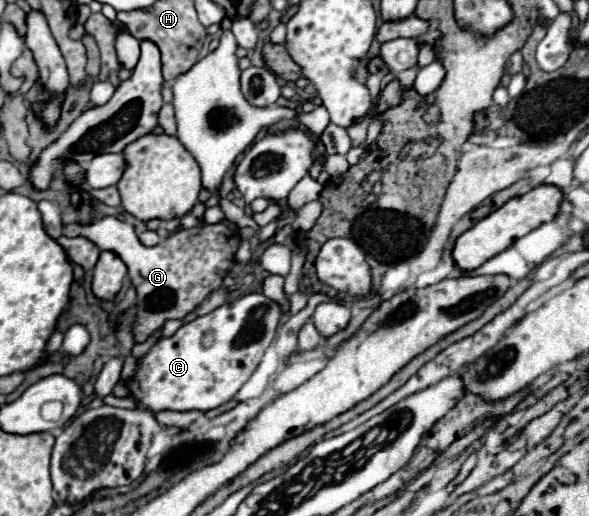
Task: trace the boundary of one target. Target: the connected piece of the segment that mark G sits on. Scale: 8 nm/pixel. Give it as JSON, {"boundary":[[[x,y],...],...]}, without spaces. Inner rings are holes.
{"boundary":[[[39,201],[37,203],[45,231],[59,239],[61,235],[67,237],[87,237],[93,241],[101,251],[113,251],[117,253],[127,269],[131,283],[137,289],[137,321],[133,327],[135,341],[143,343],[155,329],[163,327],[167,319],[183,319],[187,313],[199,307],[199,303],[219,289],[223,285],[223,277],[229,273],[231,263],[235,259],[235,253],[239,249],[237,239],[241,243],[241,237],[237,235],[237,225],[231,221],[221,221],[217,225],[201,223],[193,229],[183,229],[173,233],[169,239],[157,243],[155,247],[141,245],[135,229],[131,223],[121,221],[113,215],[93,217],[87,223],[67,223],[63,221],[63,211],[53,201]]]}

